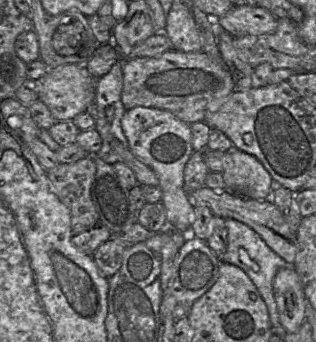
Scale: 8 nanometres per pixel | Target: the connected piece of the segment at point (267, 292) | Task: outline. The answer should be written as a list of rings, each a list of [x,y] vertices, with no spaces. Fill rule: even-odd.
[[[232,218],[225,219],[225,222],[228,229],[228,244],[226,252],[221,257],[220,261],[222,263],[235,265],[247,274],[247,276],[256,286],[258,292],[260,293],[268,308],[269,318],[272,326],[279,325],[280,320],[273,291],[273,281],[279,269],[283,267],[288,267],[290,265],[288,265],[284,259],[282,259],[279,255],[272,251],[269,246],[264,242],[264,240],[260,237],[260,235],[246,224]],[[241,249],[245,249],[250,259],[258,264],[259,270],[257,272],[253,271],[250,267],[240,261],[239,250]]]

